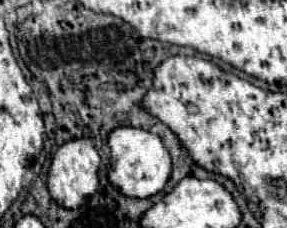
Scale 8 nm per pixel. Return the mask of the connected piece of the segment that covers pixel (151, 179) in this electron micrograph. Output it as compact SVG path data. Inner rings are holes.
M119 126L109 134L107 144L111 150L107 178L125 196L149 198L149 196L159 194L165 188L171 174L171 156L157 134L151 134L143 128Z

